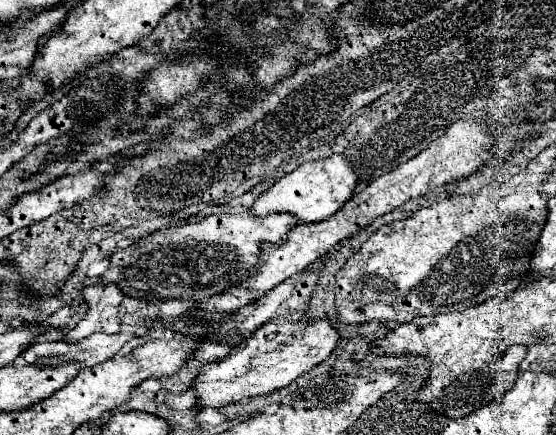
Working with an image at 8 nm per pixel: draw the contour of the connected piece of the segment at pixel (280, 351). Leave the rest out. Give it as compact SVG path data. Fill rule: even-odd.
M294 314L294 322L286 320L286 318L276 318L274 322L276 322L274 326L272 326L272 322L266 322L264 326L254 330L254 334L250 336L250 350L254 348L252 354L234 356L234 364L230 358L226 364L222 364L224 370L220 370L220 362L204 364L200 374L192 380L192 390L196 392L196 408L198 410L202 410L206 406L222 408L230 402L240 402L246 396L268 394L282 386L288 386L298 376L306 374L316 364L324 362L330 356L330 352L334 350L334 346L340 342L338 332L332 328L332 324L326 324L326 320L306 320L304 316L298 318ZM276 334L280 334L278 340L276 340ZM236 368L250 370L250 372L236 372Z

